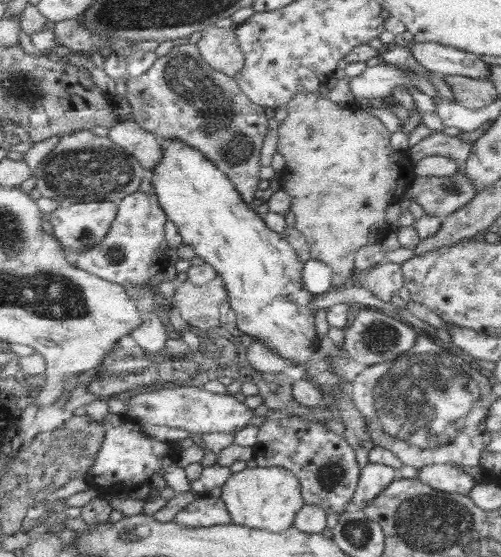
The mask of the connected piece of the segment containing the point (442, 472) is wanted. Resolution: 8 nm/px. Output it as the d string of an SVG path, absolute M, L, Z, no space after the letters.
M434 464L420 468L417 481L445 493L456 493L467 496L475 485L473 479L460 468L450 464Z

